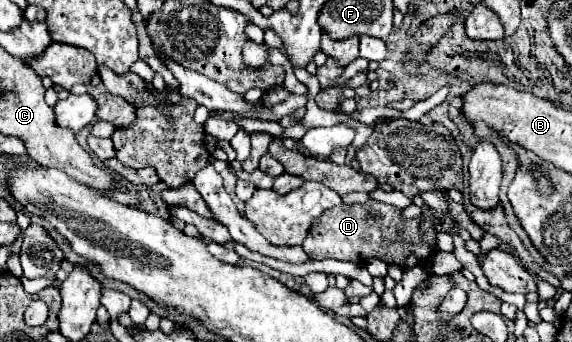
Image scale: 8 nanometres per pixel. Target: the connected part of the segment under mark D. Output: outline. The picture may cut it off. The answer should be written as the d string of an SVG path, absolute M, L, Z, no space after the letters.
M376 200L352 206L340 204L324 212L320 224L316 224L316 232L310 232L310 236L304 240L304 252L312 260L334 258L356 264L364 264L370 258L380 258L388 266L408 270L412 266L424 264L436 254L436 222L442 222L442 218L442 212L430 208L430 214L424 214L422 210L414 220L404 220L400 208Z

